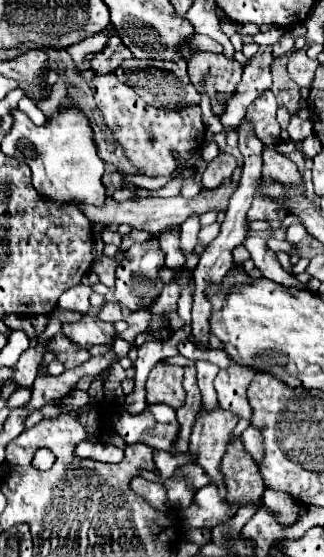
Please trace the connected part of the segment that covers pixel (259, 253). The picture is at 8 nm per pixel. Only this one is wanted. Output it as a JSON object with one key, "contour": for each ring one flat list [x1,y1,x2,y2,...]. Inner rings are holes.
{"contour":[[248,237,244,241,246,249,250,251,252,255,252,261,256,263,256,267,260,269,262,277,274,281,274,283,280,283,284,287,298,287,298,289,308,289,306,283,300,283,296,277,292,277,288,271,284,271,284,267,280,265,278,257,274,251,270,251,266,247,266,241,260,239,260,237]]}

